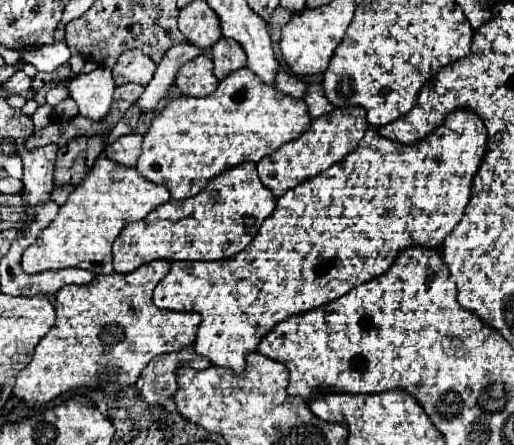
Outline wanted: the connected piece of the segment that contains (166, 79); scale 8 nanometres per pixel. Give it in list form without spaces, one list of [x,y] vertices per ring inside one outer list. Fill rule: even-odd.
[[[183,43],[183,45],[177,45],[173,49],[167,51],[167,55],[163,57],[161,65],[157,67],[153,79],[149,81],[149,87],[145,87],[145,93],[137,99],[137,107],[147,113],[147,111],[153,111],[159,101],[167,95],[167,91],[175,85],[175,79],[177,79],[177,71],[181,69],[181,65],[185,61],[191,61],[193,57],[201,55],[203,51],[199,47],[193,47],[191,43]]]

